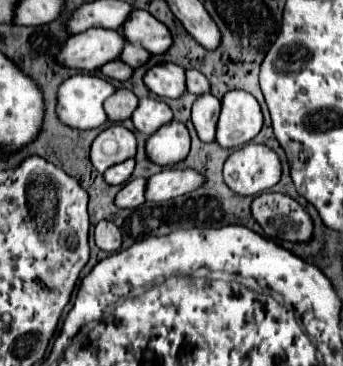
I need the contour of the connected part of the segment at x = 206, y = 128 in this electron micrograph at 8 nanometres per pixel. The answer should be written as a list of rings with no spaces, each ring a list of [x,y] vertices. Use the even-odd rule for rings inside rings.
[[[211,94],[199,96],[195,100],[191,120],[193,120],[193,126],[195,126],[201,142],[215,142],[215,128],[217,128],[219,110],[221,110],[221,102]]]

